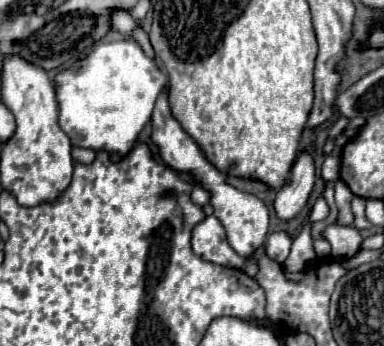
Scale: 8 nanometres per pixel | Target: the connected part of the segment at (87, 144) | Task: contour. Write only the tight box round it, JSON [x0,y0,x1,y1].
[55,40,165,156]

